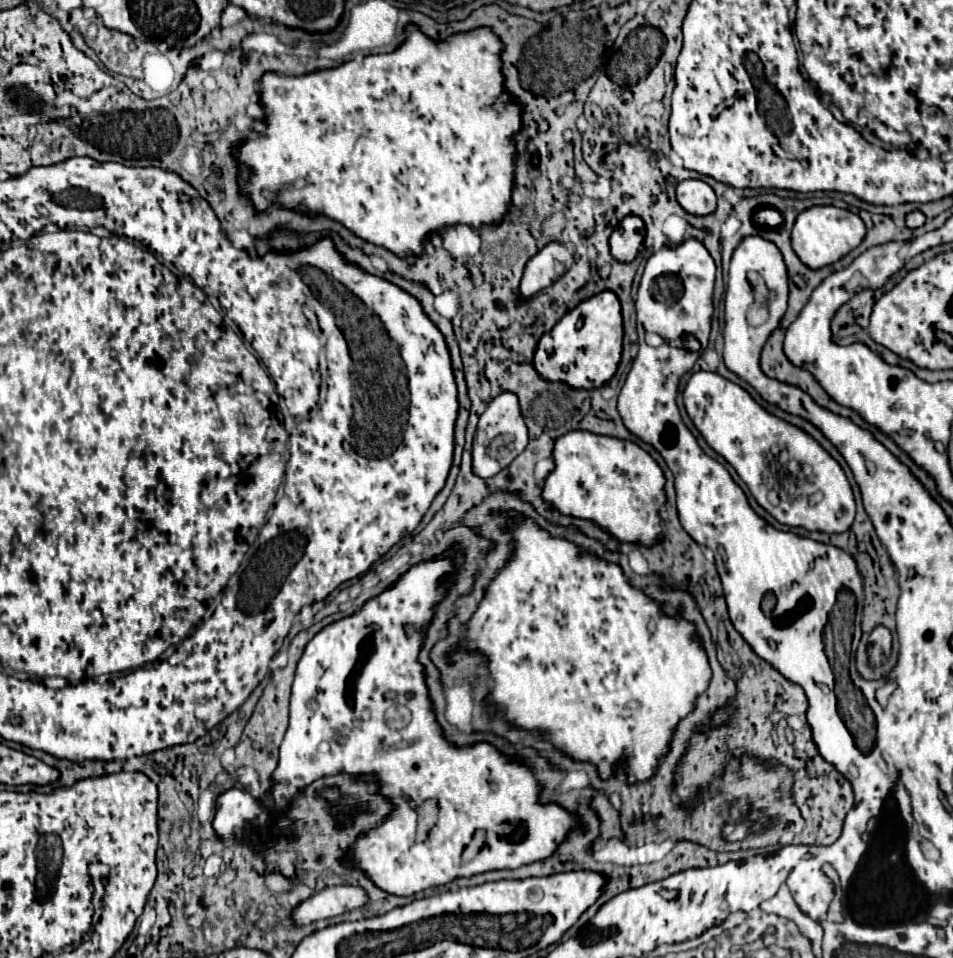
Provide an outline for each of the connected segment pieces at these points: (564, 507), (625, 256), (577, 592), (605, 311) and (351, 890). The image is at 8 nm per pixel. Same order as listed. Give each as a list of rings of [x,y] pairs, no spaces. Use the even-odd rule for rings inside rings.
[[[571,430],[571,432],[567,432],[567,434],[563,434],[561,438],[557,438],[557,442],[555,442],[555,446],[553,446],[553,470],[549,472],[549,476],[545,478],[545,484],[543,484],[543,492],[541,492],[541,496],[543,496],[543,500],[551,506],[551,508],[555,508],[555,510],[559,510],[563,516],[573,516],[573,518],[583,518],[583,520],[591,520],[591,522],[595,522],[599,528],[603,528],[605,532],[607,532],[607,528],[605,528],[605,524],[601,524],[601,522],[615,522],[615,540],[619,540],[619,542],[633,542],[633,544],[641,544],[641,546],[649,546],[649,542],[657,542],[657,538],[661,538],[661,506],[665,506],[665,478],[663,478],[663,472],[661,472],[661,468],[659,468],[659,464],[655,462],[655,460],[651,460],[651,456],[643,450],[643,448],[639,448],[635,442],[627,442],[627,440],[613,440],[613,436],[601,436],[601,434],[591,434],[591,432],[583,432],[583,430]]]
[[[625,216],[609,238],[611,254],[619,262],[631,262],[639,254],[645,238],[645,222],[639,216]]]
[[[523,520],[523,524],[513,532],[513,542],[515,542],[515,550],[513,550],[511,562],[503,570],[499,570],[497,578],[489,584],[481,606],[477,608],[477,612],[471,616],[471,620],[467,624],[465,642],[461,644],[463,650],[467,650],[467,652],[479,650],[479,652],[487,654],[487,658],[489,658],[491,680],[495,684],[493,684],[493,690],[491,690],[491,696],[487,698],[487,702],[491,706],[505,710],[507,720],[511,720],[515,726],[529,728],[529,730],[541,728],[555,746],[559,746],[563,752],[567,752],[575,760],[591,760],[593,764],[597,764],[601,778],[609,778],[611,766],[623,754],[625,754],[625,760],[629,766],[629,782],[639,782],[639,780],[649,778],[657,768],[657,760],[667,752],[667,742],[671,738],[675,724],[693,710],[693,702],[695,702],[697,694],[701,694],[707,688],[709,678],[711,678],[707,654],[703,652],[701,644],[695,640],[693,626],[679,616],[675,616],[675,618],[663,616],[661,608],[653,600],[649,600],[641,590],[633,588],[627,582],[627,578],[623,576],[623,570],[619,566],[597,560],[591,554],[581,554],[581,550],[573,542],[551,538],[533,520]]]
[[[605,290],[581,302],[577,308],[567,312],[551,332],[543,334],[533,358],[535,370],[545,380],[565,382],[573,388],[595,390],[613,378],[621,358],[623,334],[619,300],[613,292]]]
[[[331,886],[299,904],[293,912],[293,918],[303,926],[321,918],[357,910],[365,906],[367,900],[369,898],[365,898],[365,890],[361,890],[359,886]]]

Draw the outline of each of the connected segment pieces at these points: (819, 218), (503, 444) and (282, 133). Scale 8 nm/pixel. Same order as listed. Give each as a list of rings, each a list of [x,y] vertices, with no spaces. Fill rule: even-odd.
[[[813,206],[801,212],[791,230],[791,246],[799,260],[805,262],[805,266],[809,266],[811,270],[819,270],[821,266],[829,266],[841,260],[851,250],[855,250],[863,242],[863,238],[865,224],[861,222],[861,218],[849,210],[841,210],[835,206]]]
[[[503,392],[493,398],[487,410],[481,414],[477,424],[477,434],[473,440],[473,474],[479,478],[493,478],[501,470],[505,470],[527,446],[527,426],[523,422],[517,396],[511,392]]]
[[[405,26],[405,30],[409,30],[409,34],[405,34],[405,42],[401,46],[397,46],[393,52],[387,54],[369,54],[361,60],[349,60],[343,62],[337,68],[325,68],[325,70],[315,70],[303,76],[281,76],[281,74],[273,74],[273,72],[265,72],[261,78],[261,104],[263,104],[263,120],[265,120],[265,130],[261,130],[255,138],[243,138],[239,142],[239,146],[233,150],[233,158],[237,162],[239,172],[245,170],[253,170],[251,176],[239,176],[241,182],[241,194],[249,194],[249,200],[253,202],[253,206],[257,206],[257,210],[265,210],[265,206],[273,206],[273,202],[265,200],[261,196],[261,190],[275,190],[279,186],[283,186],[285,182],[293,182],[295,178],[305,178],[307,186],[301,190],[285,190],[285,200],[277,200],[277,206],[285,206],[285,210],[301,210],[301,214],[309,214],[309,216],[319,216],[325,214],[325,218],[331,218],[335,222],[341,222],[345,228],[349,228],[355,236],[363,238],[365,242],[371,242],[375,246],[383,246],[389,252],[393,252],[399,258],[411,258],[411,256],[421,256],[425,252],[425,240],[429,240],[431,234],[441,234],[443,230],[447,230],[449,226],[457,226],[457,224],[467,224],[473,230],[479,230],[483,224],[487,226],[497,226],[497,222],[501,222],[501,218],[505,218],[505,214],[509,212],[511,206],[511,194],[513,194],[513,180],[515,180],[515,158],[517,158],[517,150],[515,150],[515,134],[517,130],[521,130],[523,122],[521,122],[521,106],[517,106],[517,102],[513,102],[513,98],[509,98],[509,94],[501,94],[501,82],[505,82],[505,78],[501,78],[501,58],[497,58],[497,54],[501,54],[501,42],[497,42],[497,38],[493,38],[493,30],[469,30],[469,34],[453,34],[453,38],[445,38],[445,42],[433,42],[433,38],[425,38],[425,34],[417,34],[417,30],[413,30],[413,26]]]

